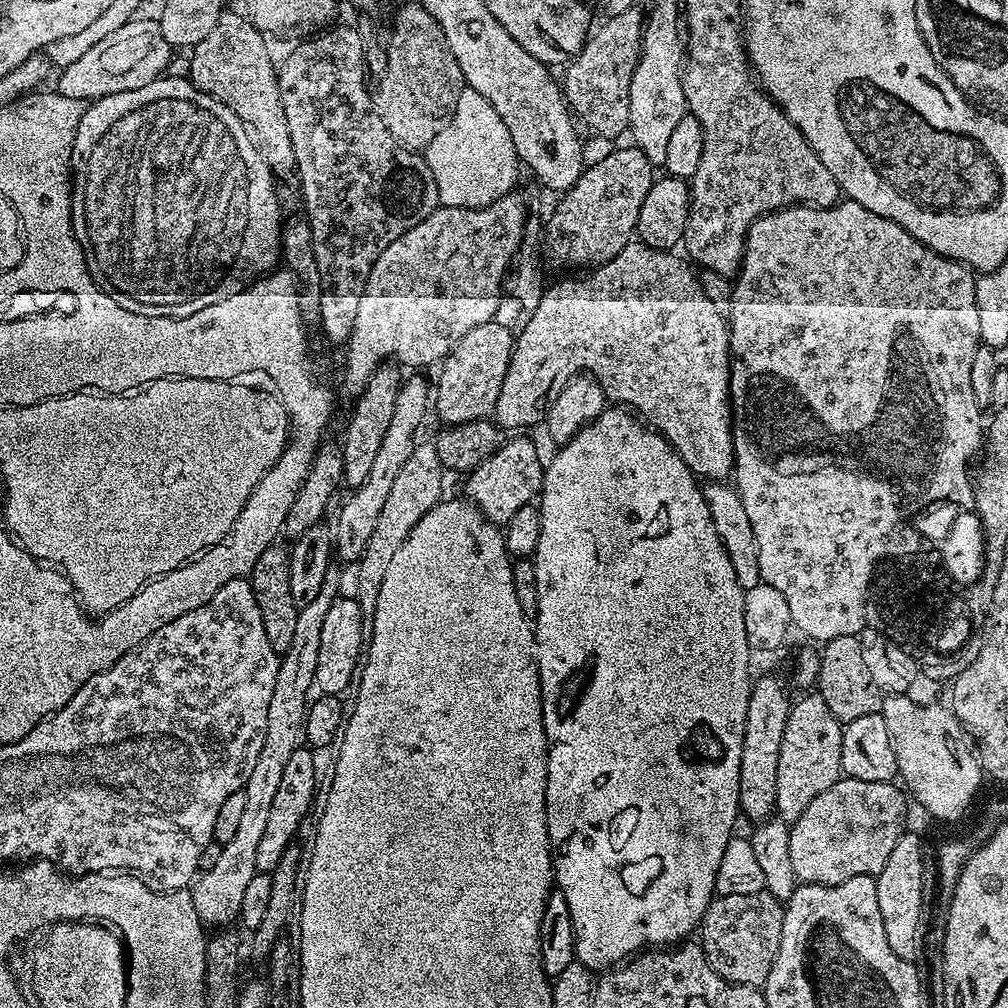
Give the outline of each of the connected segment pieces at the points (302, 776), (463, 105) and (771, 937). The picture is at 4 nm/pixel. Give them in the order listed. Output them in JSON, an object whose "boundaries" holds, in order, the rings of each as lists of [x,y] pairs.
{"boundaries":[[[[301,746],[290,754],[286,761],[286,770],[282,774],[282,782],[278,785],[278,791],[274,793],[274,802],[270,806],[270,814],[266,821],[266,827],[262,838],[258,841],[258,855],[256,857],[257,872],[271,872],[276,869],[282,854],[297,839],[300,827],[312,808],[312,799],[316,796],[316,760],[313,749],[308,746]]],[[[466,86],[460,91],[458,106],[447,126],[430,142],[426,159],[445,208],[485,208],[515,189],[518,161],[510,130],[498,110],[473,88]]],[[[766,890],[754,894],[713,895],[700,919],[698,943],[704,949],[712,969],[723,980],[729,980],[731,984],[762,986],[770,974],[774,958],[778,958],[778,946],[782,946],[783,921],[784,904],[778,898],[771,896]]]]}

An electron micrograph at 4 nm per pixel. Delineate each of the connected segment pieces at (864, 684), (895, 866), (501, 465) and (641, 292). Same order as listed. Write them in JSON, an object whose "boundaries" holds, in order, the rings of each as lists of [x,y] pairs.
{"boundaries":[[[[843,636],[827,641],[819,649],[820,668],[814,683],[815,691],[830,706],[830,714],[840,721],[841,725],[854,722],[854,718],[862,718],[865,714],[879,712],[882,703],[882,693],[876,680],[866,668],[865,659],[862,658],[862,646],[859,639],[854,636]]],[[[912,830],[905,831],[904,836],[898,838],[886,866],[874,879],[890,950],[903,960],[919,961],[920,947],[924,944],[924,932],[920,929],[924,920],[924,844]]],[[[516,434],[513,438],[505,439],[503,446],[486,462],[482,462],[473,472],[467,473],[463,495],[476,509],[484,515],[485,521],[490,524],[502,526],[510,522],[510,518],[522,506],[533,503],[539,497],[540,488],[544,485],[545,461],[540,461],[540,452],[532,440],[527,440],[527,435]]],[[[639,242],[628,244],[610,262],[597,264],[595,268],[576,274],[573,280],[560,280],[557,284],[550,283],[540,293],[540,299],[531,309],[532,317],[524,324],[521,332],[517,331],[512,345],[510,366],[506,370],[506,378],[502,382],[502,391],[498,394],[498,402],[494,413],[495,423],[505,430],[528,430],[536,423],[543,421],[548,415],[548,407],[562,394],[566,382],[578,374],[593,376],[602,386],[605,397],[613,405],[623,406],[631,410],[639,419],[655,428],[660,435],[668,439],[668,444],[686,462],[693,476],[703,478],[705,481],[727,481],[733,475],[736,459],[732,445],[732,351],[730,350],[729,321],[714,307],[714,302],[706,298],[706,290],[702,290],[700,277],[694,271],[693,265],[683,255],[663,248],[651,248]]]]}

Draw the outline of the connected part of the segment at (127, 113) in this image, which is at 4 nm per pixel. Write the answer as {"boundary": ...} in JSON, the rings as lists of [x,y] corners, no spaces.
{"boundary":[[[165,74],[159,80],[146,82],[146,86],[138,86],[138,90],[122,90],[118,94],[91,101],[82,114],[82,122],[78,122],[72,147],[71,174],[72,229],[78,243],[84,244],[88,272],[94,279],[100,280],[102,290],[112,292],[114,302],[134,314],[174,317],[198,314],[198,310],[206,310],[206,306],[222,302],[222,298],[240,292],[277,267],[281,255],[282,211],[277,200],[277,185],[272,184],[274,175],[259,153],[251,131],[238,114],[222,101],[196,88],[183,75]]]}

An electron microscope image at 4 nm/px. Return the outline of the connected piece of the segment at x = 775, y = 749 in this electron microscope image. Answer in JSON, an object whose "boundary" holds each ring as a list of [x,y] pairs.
{"boundary":[[[776,676],[755,677],[748,693],[746,726],[740,759],[740,811],[752,822],[763,822],[773,815],[778,790],[778,753],[782,751],[782,734],[786,734],[786,718],[790,699],[788,688]]]}

